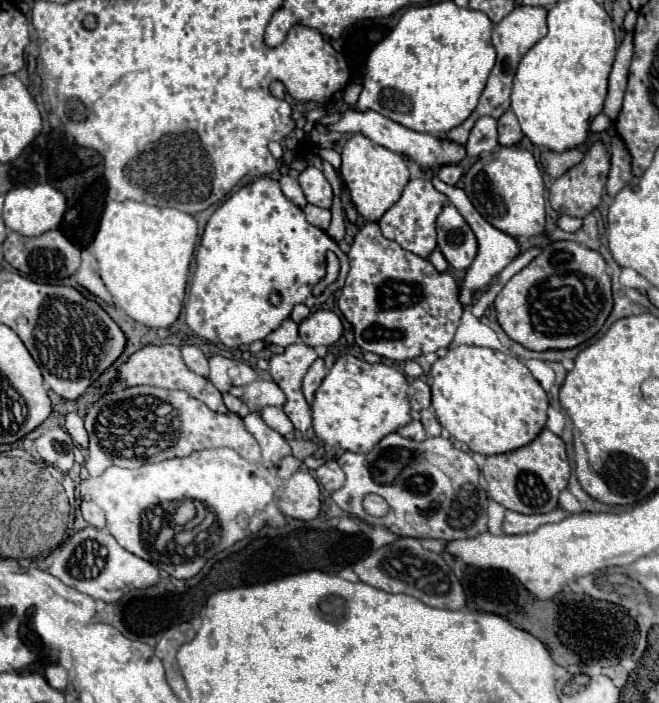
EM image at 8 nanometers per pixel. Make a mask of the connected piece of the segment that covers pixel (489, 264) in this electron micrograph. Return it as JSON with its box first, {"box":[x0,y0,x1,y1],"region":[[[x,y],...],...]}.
{"box":[431,175,519,305],"region":[[[433,175],[431,183],[433,183],[433,187],[435,187],[439,193],[447,195],[447,199],[449,199],[449,201],[457,207],[457,211],[465,217],[465,221],[467,221],[469,227],[473,229],[473,233],[475,233],[475,237],[477,237],[477,243],[479,243],[477,257],[475,257],[473,265],[467,269],[465,281],[463,281],[463,285],[461,285],[461,297],[459,297],[459,299],[461,299],[463,305],[467,305],[467,303],[471,303],[473,293],[481,291],[487,283],[491,283],[491,277],[497,275],[497,273],[501,273],[501,271],[503,271],[503,269],[505,269],[505,267],[519,255],[519,245],[517,245],[517,241],[515,241],[513,237],[505,235],[503,231],[499,231],[499,229],[495,229],[493,225],[489,225],[489,223],[475,211],[475,207],[471,205],[471,201],[467,199],[467,195],[465,195],[463,189],[459,189],[459,187],[455,187],[455,185],[447,185],[447,183],[443,183],[437,175]]]}

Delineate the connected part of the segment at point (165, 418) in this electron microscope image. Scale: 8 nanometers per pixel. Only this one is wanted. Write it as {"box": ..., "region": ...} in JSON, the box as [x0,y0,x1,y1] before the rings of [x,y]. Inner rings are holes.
{"box":[85,385,261,475],"region":[[[151,385],[113,389],[87,409],[85,429],[89,433],[85,461],[89,475],[101,475],[111,465],[135,469],[145,463],[187,457],[195,451],[215,447],[231,447],[247,461],[261,461],[261,449],[239,415],[215,413],[185,391],[169,391]]]}

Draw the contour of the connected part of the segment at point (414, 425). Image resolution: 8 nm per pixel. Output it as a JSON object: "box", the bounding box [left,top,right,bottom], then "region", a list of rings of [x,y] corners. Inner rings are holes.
{"box":[397,421,425,441],"region":[[[411,421],[409,425],[403,425],[401,429],[397,429],[397,433],[401,437],[409,437],[413,441],[423,441],[425,439],[425,429],[423,429],[421,421]]]}

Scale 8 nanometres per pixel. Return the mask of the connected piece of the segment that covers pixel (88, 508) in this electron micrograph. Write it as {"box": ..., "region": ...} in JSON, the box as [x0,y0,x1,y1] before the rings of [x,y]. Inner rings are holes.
{"box":[81,501,105,529],"region":[[[91,501],[81,503],[81,515],[89,525],[93,525],[97,529],[105,527],[105,513],[95,503],[91,503]]]}

